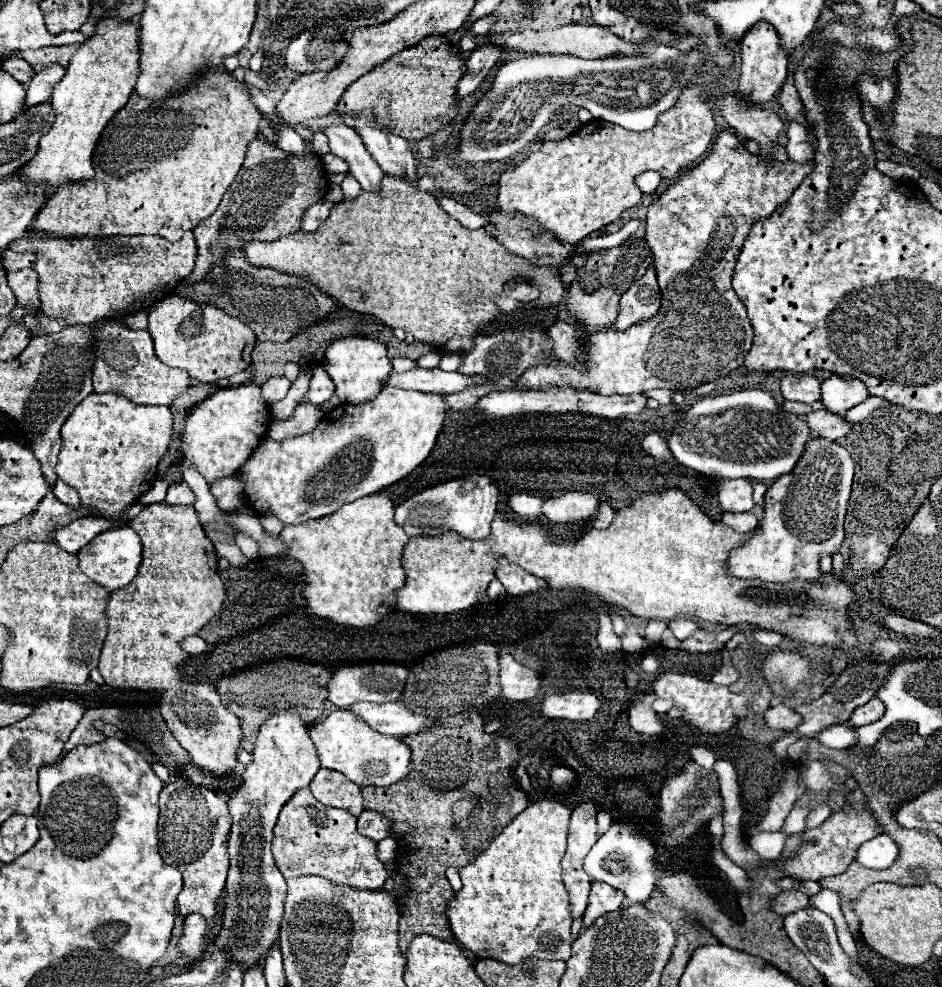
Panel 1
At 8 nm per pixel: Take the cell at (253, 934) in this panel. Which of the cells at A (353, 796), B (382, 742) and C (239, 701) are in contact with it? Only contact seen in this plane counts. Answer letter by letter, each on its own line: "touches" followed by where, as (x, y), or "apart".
A: touches (313, 776)
B: touches (315, 747)
C: touches (279, 714)

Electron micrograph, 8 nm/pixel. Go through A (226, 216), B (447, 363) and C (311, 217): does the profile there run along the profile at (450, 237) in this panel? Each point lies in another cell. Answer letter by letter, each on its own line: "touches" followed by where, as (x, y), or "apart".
A: touches (270, 241)
B: touches (451, 352)
C: touches (321, 224)

